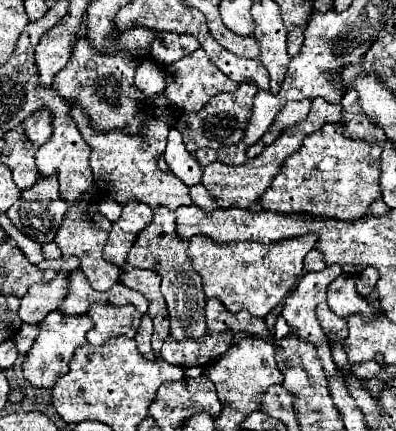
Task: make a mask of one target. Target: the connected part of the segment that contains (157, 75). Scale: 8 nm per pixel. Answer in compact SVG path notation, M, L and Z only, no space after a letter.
M151 60L143 62L137 68L137 90L147 100L159 96L165 90L165 70L159 64L153 64Z

